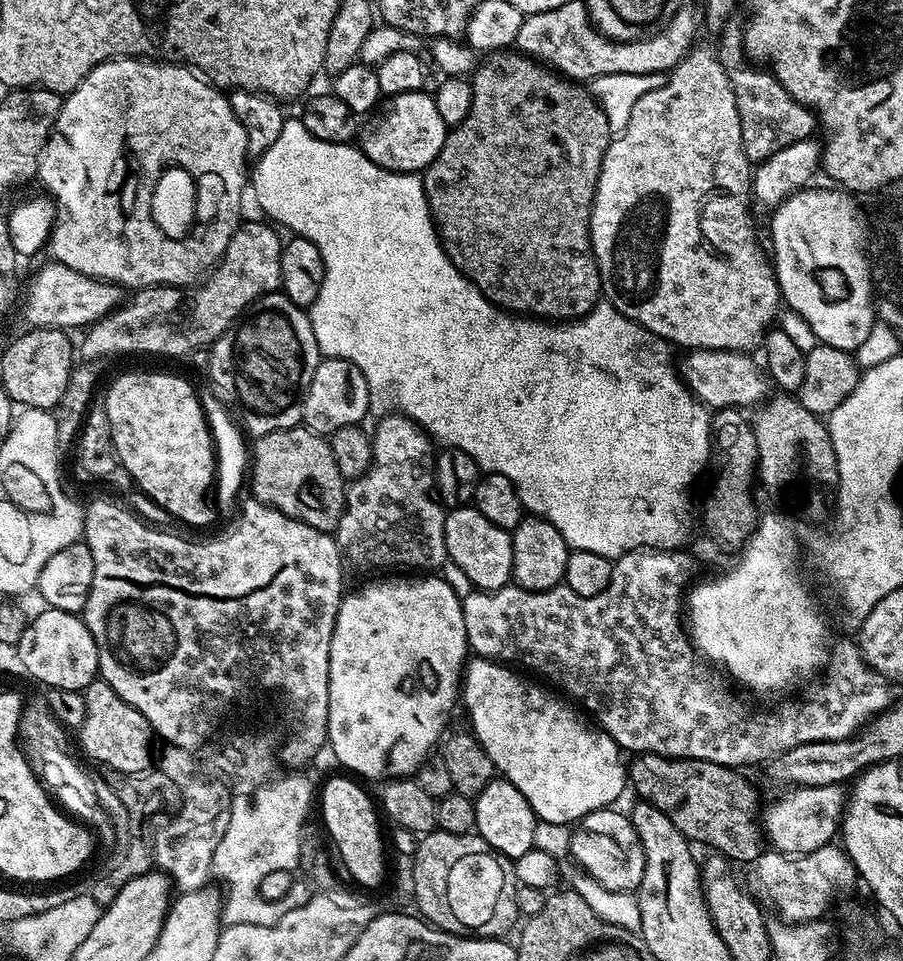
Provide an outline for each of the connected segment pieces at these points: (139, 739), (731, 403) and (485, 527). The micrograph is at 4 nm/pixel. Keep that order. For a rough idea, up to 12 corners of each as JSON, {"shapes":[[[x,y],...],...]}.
{"shapes":[[[99,678],[78,729],[87,756],[124,773],[149,771],[156,735]],[[697,348],[678,371],[709,410],[769,395],[749,353]],[[475,506],[444,518],[448,560],[473,589],[509,587],[512,532]]]}

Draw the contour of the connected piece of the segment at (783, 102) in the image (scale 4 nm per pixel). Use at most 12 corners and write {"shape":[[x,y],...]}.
{"shape":[[741,21],[720,29],[749,161],[818,128],[772,71],[749,61]]}

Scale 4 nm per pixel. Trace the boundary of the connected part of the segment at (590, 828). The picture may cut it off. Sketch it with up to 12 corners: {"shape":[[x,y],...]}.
{"shape":[[615,807],[571,829],[572,856],[606,890],[632,892],[644,847]]}

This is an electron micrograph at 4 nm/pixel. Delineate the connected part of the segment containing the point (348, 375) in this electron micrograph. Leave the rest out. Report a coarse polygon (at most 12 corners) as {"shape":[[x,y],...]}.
{"shape":[[321,359],[302,402],[303,427],[327,438],[370,412],[352,360]]}

